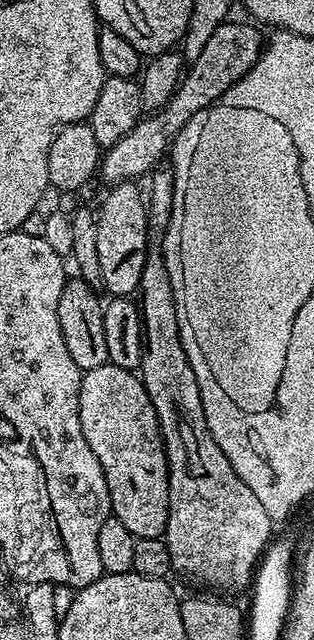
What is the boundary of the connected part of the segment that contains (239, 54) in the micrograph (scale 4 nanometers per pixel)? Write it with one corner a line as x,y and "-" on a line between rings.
222,22
213,32
213,36
205,40
201,56
197,56
197,60
193,60
186,67
179,85
163,109
140,117
139,123
125,136
121,136
117,144
106,147
101,158
101,178
103,174
107,184
139,180
142,174
143,177
150,175
162,163
159,162
162,158
164,161
172,143
180,137
181,132
186,131
187,121
204,113
208,106
214,106
230,86
237,84
237,80
241,80
241,76
245,76
249,68
257,64
263,54
265,38
264,35
259,35
258,25
247,22

